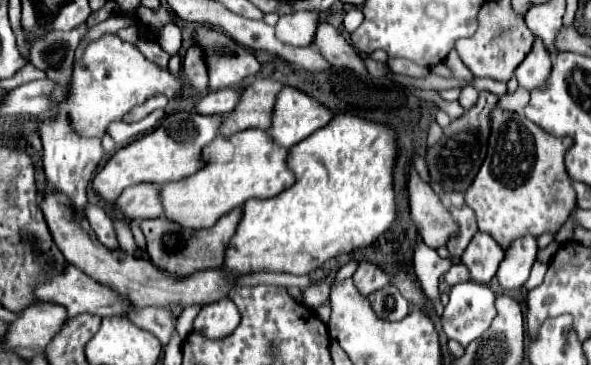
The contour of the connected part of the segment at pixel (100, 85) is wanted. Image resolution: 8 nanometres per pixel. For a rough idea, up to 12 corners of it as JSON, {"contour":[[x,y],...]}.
{"contour":[[104,33],[84,45],[64,99],[76,135],[108,125],[182,79]]}

